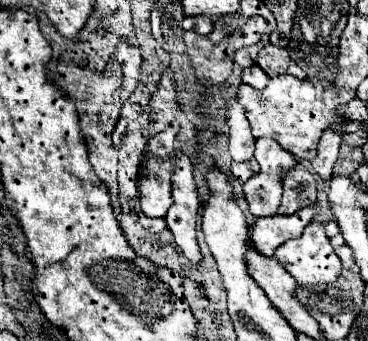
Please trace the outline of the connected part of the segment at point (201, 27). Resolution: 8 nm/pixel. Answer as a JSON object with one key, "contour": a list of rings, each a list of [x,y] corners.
{"contour":[[[186,16],[182,20],[182,30],[192,30],[200,36],[208,36],[212,32],[212,20],[208,16]]]}

